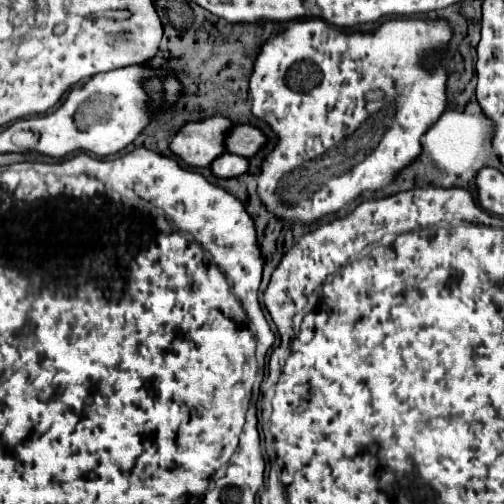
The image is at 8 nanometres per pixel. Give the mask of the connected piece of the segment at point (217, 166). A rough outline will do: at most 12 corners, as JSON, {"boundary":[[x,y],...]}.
{"boundary":[[224,153],[212,163],[212,173],[222,179],[248,171],[248,159]]}

